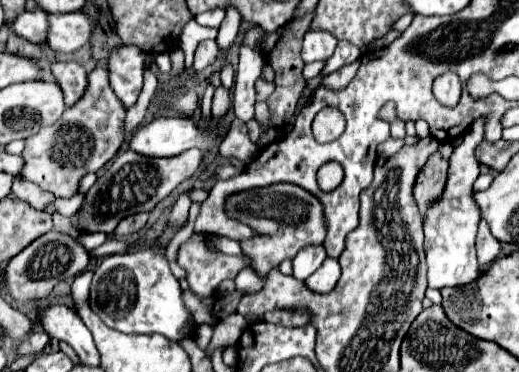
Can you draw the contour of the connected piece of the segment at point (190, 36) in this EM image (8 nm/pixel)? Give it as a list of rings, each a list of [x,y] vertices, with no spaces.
[[[193,19],[183,27],[181,31],[181,41],[179,41],[179,47],[183,49],[185,53],[185,65],[191,67],[193,65],[193,53],[199,45],[199,41],[205,41],[205,39],[215,39],[217,37],[217,29],[207,29],[207,27],[201,27],[197,25]]]

